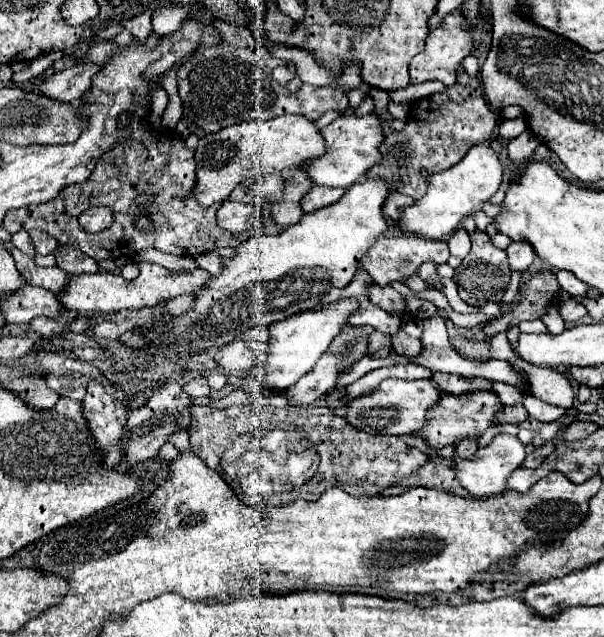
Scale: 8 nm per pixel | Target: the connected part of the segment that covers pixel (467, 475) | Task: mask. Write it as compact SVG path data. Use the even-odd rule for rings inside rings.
M500 433L492 439L492 443L484 449L478 449L474 459L458 459L456 455L456 475L460 479L460 485L470 491L474 497L490 497L490 495L498 495L506 489L508 477L522 467L526 457L524 445L520 443L518 437L514 435L506 435Z

